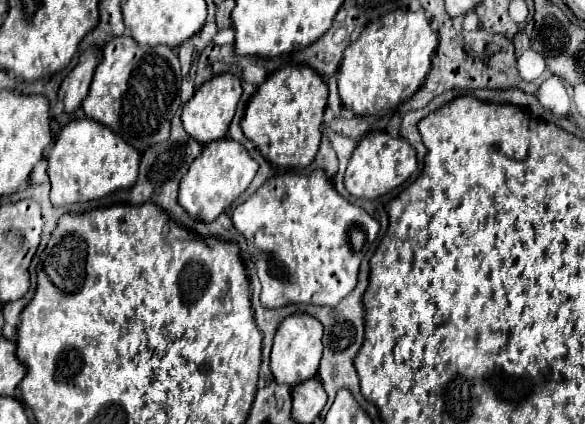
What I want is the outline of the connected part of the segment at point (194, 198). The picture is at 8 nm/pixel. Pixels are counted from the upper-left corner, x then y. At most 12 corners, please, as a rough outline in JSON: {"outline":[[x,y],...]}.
{"outline":[[214,141],[182,177],[178,203],[214,221],[246,191],[258,163]]}

